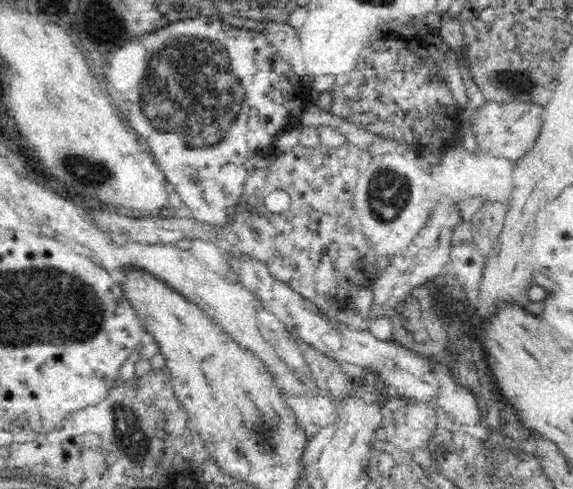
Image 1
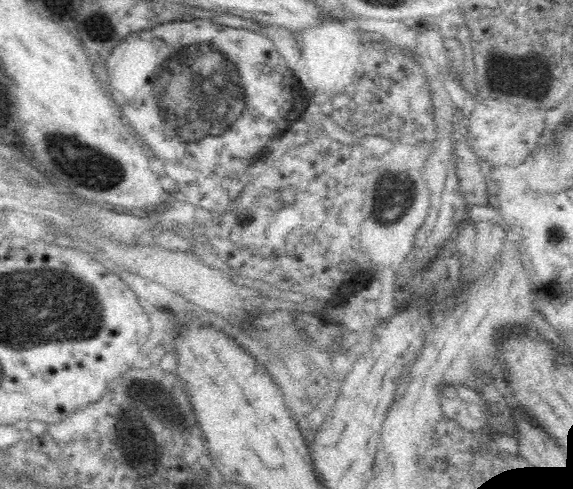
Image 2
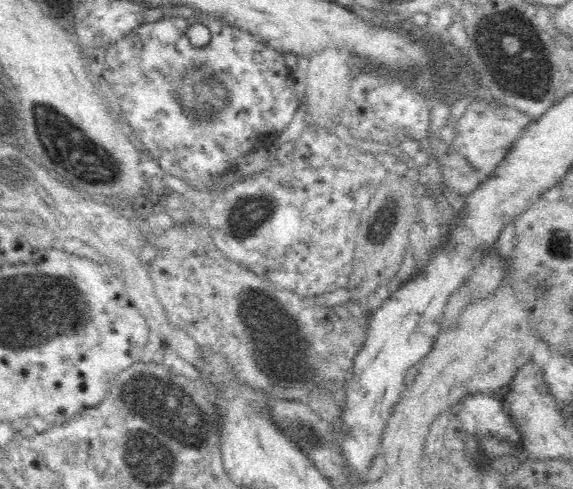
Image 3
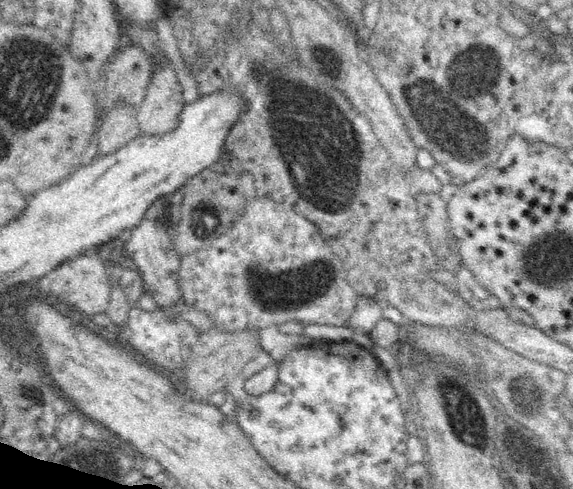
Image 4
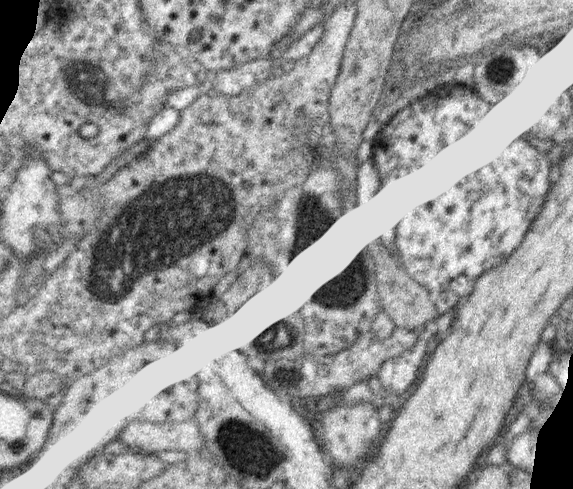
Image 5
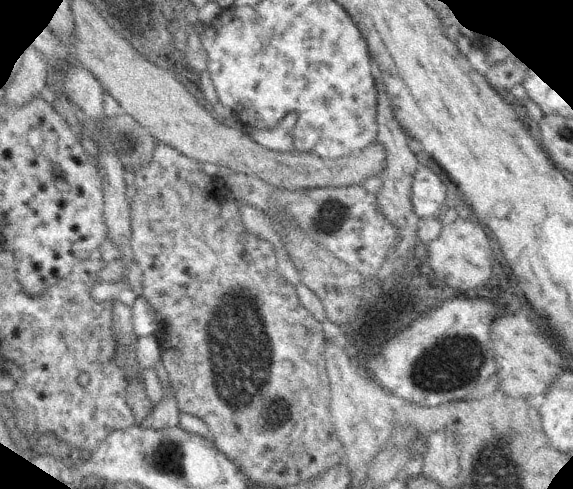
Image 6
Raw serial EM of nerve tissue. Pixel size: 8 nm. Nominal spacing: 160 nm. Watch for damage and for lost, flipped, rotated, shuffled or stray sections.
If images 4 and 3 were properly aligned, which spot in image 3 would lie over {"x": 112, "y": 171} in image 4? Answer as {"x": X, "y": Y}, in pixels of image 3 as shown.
{"x": 475, "y": 262}

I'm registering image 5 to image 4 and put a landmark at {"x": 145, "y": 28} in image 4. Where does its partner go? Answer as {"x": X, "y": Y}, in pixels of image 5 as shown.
{"x": 81, "y": 401}

